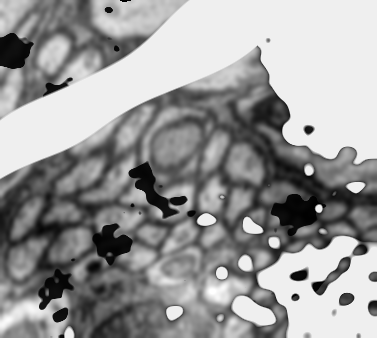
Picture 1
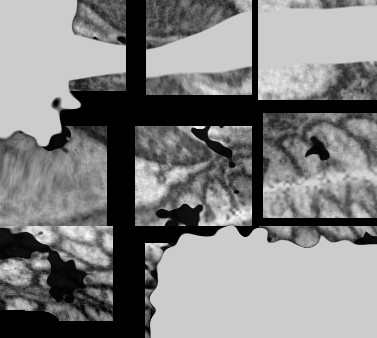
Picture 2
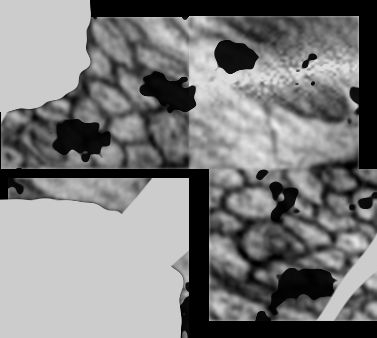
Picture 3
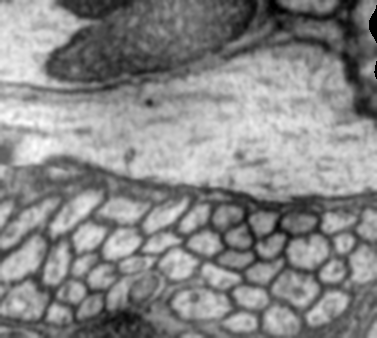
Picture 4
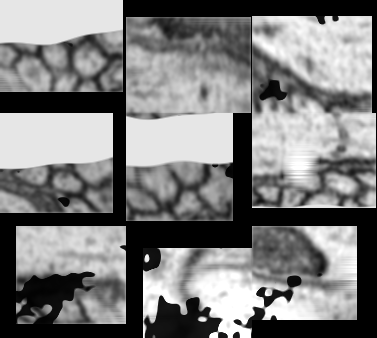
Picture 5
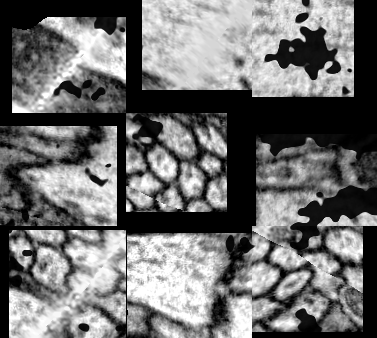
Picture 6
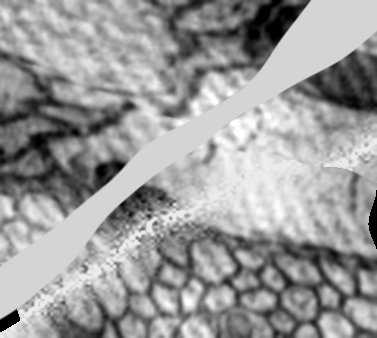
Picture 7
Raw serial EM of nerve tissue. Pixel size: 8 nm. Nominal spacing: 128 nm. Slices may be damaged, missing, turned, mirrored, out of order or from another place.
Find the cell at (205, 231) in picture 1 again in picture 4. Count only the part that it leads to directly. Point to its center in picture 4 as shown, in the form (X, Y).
(180, 264)

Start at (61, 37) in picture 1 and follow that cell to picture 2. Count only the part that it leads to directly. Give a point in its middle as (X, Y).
(362, 127)

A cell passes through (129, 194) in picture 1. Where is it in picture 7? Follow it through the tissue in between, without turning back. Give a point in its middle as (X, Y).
(328, 297)

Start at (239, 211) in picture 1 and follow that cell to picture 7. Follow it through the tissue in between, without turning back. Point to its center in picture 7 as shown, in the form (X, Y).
(177, 277)

